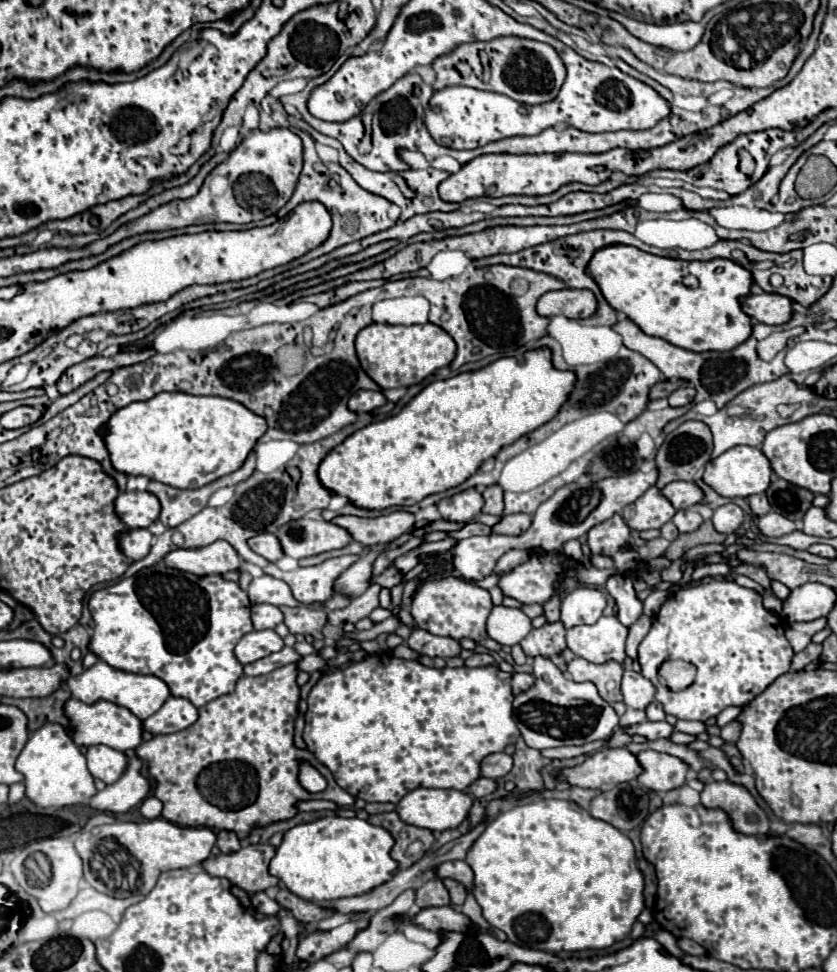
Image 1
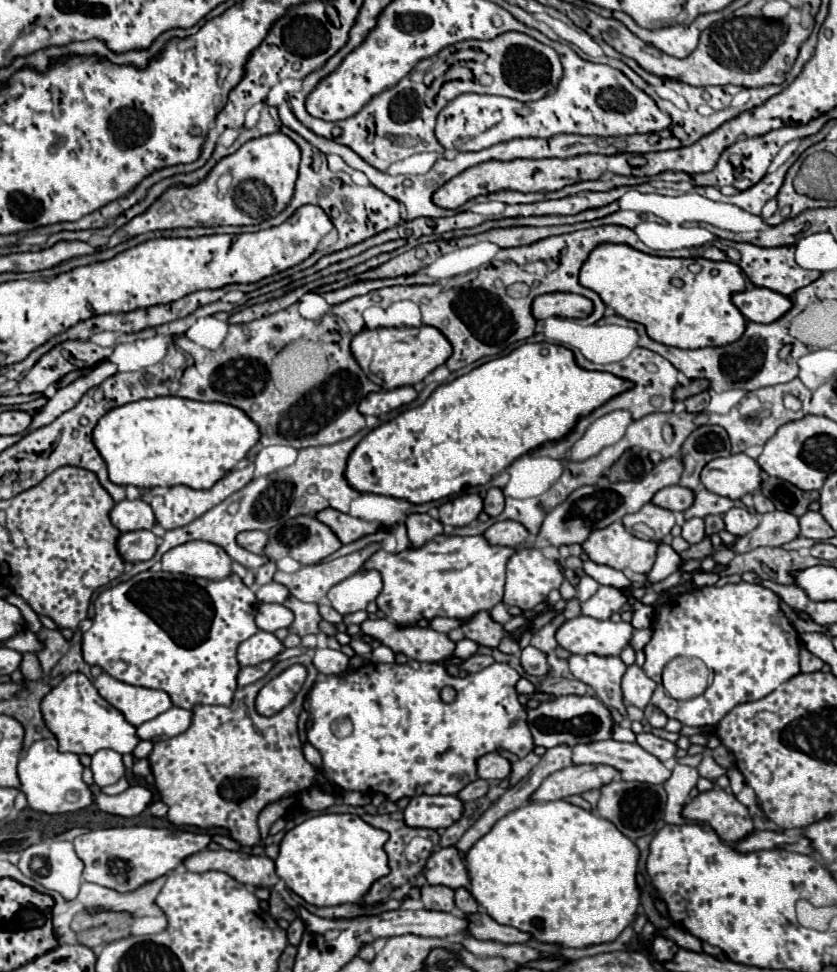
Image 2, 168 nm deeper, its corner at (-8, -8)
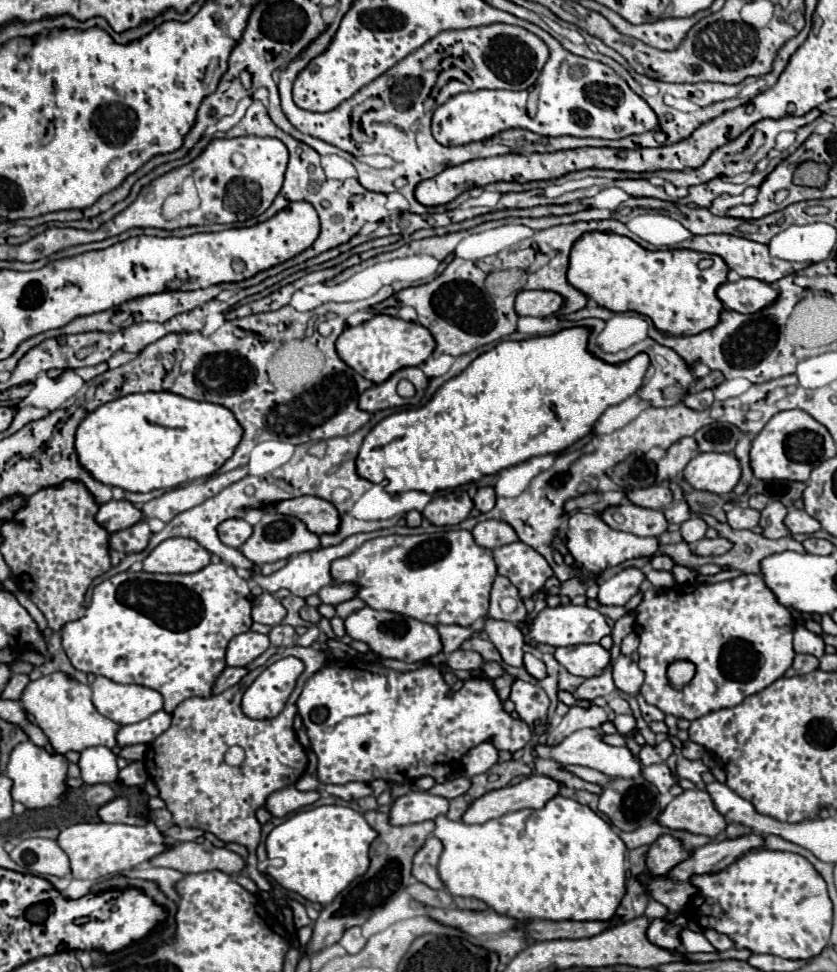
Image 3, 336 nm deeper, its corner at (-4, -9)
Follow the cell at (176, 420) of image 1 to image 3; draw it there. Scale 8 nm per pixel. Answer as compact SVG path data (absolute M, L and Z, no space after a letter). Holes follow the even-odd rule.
M138 392L116 398L90 412L76 430L78 462L90 476L106 486L118 486L128 492L150 492L156 488L174 488L214 474L234 452L242 438L242 428L234 414L212 402L190 400L172 392Z

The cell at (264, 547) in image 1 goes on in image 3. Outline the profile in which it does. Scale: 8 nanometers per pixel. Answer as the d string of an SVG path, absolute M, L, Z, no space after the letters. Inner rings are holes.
M228 518L218 524L218 538L232 548L240 548L252 532L252 526L244 518Z

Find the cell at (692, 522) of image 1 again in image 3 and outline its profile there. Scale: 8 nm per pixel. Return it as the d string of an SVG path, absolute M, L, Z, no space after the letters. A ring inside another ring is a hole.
M692 516L692 518L688 518L686 522L682 522L682 538L684 538L684 542L688 542L688 544L696 544L698 540L702 540L704 538L704 534L706 534L706 522L702 520L702 518L698 518L698 516Z

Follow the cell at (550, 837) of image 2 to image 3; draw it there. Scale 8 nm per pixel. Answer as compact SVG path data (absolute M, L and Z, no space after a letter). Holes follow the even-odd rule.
M554 796L540 810L518 810L518 812L510 812L506 816L488 820L484 824L454 822L454 820L448 820L446 816L438 816L434 822L436 822L434 836L444 844L444 850L442 850L442 856L438 862L438 874L440 874L440 880L444 882L446 890L452 896L478 898L478 900L486 902L498 914L504 914L504 916L510 916L516 920L538 920L538 918L540 920L610 920L610 916L616 914L616 908L618 908L618 904L624 896L624 890L626 890L626 864L624 864L626 844L612 830L612 826L604 818L600 818L596 812L592 812L588 806L584 806L572 798Z

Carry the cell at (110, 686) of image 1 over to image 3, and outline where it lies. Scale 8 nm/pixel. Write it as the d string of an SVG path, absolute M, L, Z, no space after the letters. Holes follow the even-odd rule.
M96 676L90 686L94 690L92 704L96 710L120 726L140 722L162 710L160 692L148 686L118 684L104 676Z

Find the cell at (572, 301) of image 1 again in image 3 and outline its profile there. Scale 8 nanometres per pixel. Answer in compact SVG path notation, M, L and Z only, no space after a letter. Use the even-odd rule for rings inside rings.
M522 290L516 296L514 308L518 316L550 316L562 306L562 296L546 290Z

